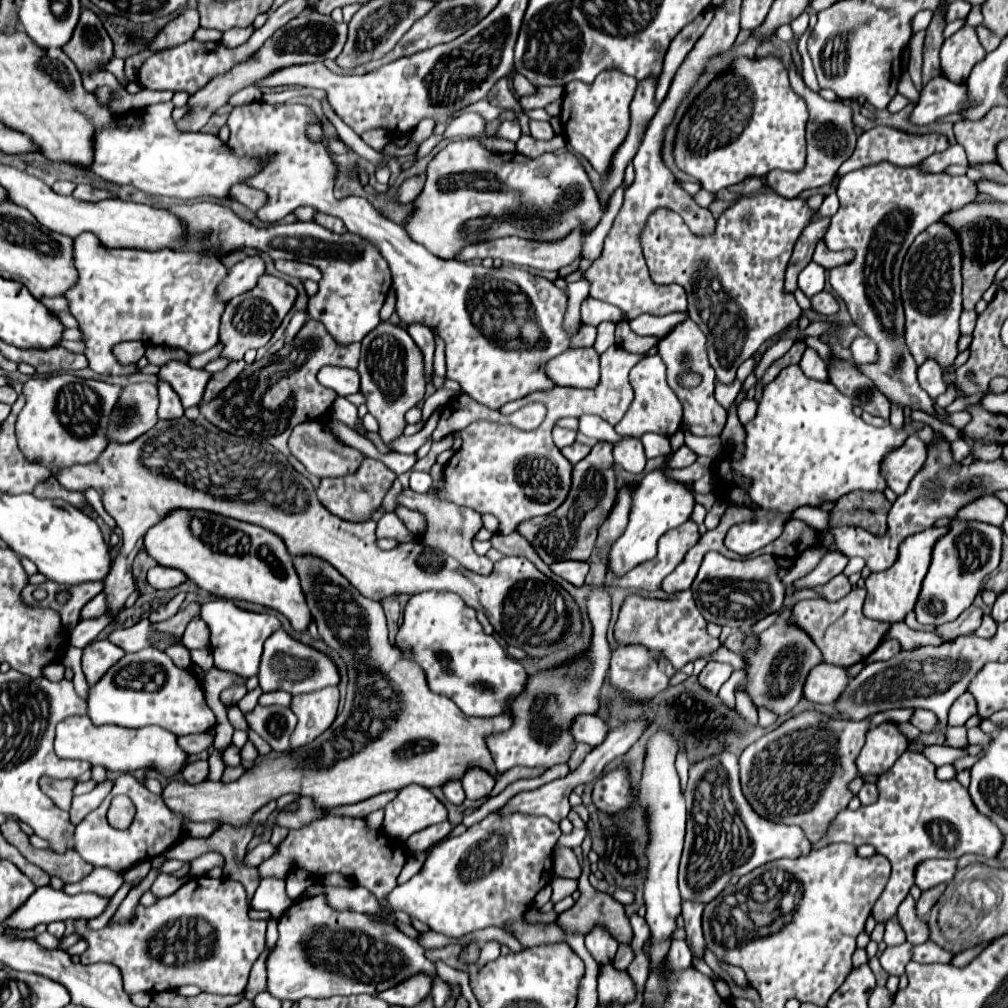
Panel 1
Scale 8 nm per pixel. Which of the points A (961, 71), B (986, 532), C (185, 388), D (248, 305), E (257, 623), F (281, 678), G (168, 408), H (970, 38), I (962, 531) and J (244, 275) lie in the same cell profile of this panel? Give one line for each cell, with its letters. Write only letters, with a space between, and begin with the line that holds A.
A H
B I
C
D
E
F
G
J

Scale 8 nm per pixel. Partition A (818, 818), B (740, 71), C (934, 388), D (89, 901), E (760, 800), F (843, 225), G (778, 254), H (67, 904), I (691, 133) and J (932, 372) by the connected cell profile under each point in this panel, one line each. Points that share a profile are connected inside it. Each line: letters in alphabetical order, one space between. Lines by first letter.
A E
B I
C J
D H
F
G

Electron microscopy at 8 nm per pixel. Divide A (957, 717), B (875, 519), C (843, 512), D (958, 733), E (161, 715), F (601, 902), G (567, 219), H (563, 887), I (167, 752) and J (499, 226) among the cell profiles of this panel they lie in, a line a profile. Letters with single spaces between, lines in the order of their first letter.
A
B C
D
E
F
G J
H
I

